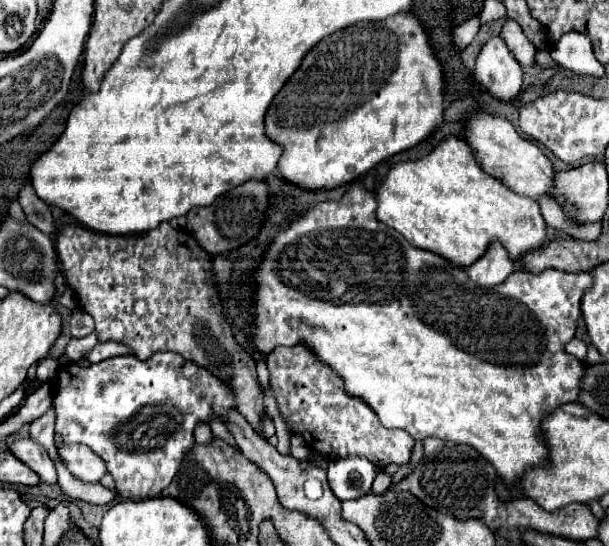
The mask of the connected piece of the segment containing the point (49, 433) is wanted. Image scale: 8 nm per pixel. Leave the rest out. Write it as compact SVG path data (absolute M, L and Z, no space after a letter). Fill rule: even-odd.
M51 406L49 412L45 412L41 418L31 422L31 438L37 440L39 444L43 444L45 450L49 452L51 460L55 462L57 454L53 452L53 442L55 442L53 436L55 436L55 406Z

